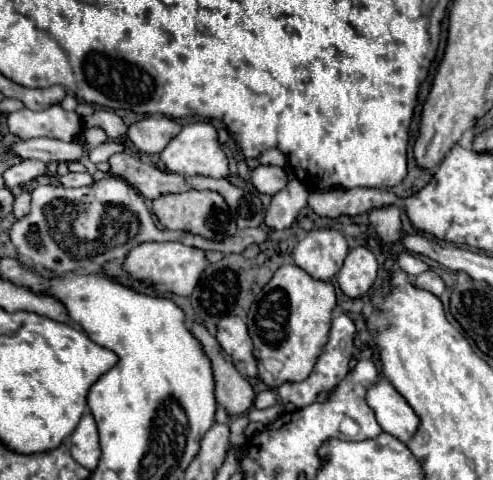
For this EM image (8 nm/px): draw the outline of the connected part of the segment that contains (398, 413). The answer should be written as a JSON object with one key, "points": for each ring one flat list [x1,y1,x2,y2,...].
{"points":[[384,376,368,390,366,400,370,408,374,408,376,420,386,434,396,436,400,442,408,442,412,438,412,432,416,432,416,424,420,424,420,420,416,420,416,412,408,408,404,396,400,396,400,392,396,392]]}

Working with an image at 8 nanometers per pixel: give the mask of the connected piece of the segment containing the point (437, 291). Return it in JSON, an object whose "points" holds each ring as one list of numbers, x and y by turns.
{"points":[[422,272,420,276,416,276,414,278,414,286,416,288,420,288,420,290,428,290,428,292,432,292,434,296,440,296,442,292,444,292,444,282,442,282,442,278,438,276,438,274,434,274,434,272]]}

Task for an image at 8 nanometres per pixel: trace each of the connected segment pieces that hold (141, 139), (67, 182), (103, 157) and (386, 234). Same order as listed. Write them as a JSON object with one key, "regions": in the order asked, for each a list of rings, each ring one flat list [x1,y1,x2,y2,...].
{"regions":[[[146,116,132,126,128,126,130,142,146,152,146,154,160,154,166,144,180,132,180,124,166,116]],[[70,172,68,176,58,176,58,180,60,180,64,186,74,186,74,188,78,188,78,186,88,186,88,184,92,184,92,182,94,182,94,176,88,174,88,172,84,172,84,174,74,174,74,172]],[[105,142,93,148,89,152,89,158,94,164,108,161,108,158,116,152,123,152,125,146,121,143]],[[386,206,380,210,372,210,368,212,368,218,384,246,390,248,400,242,400,208]]]}

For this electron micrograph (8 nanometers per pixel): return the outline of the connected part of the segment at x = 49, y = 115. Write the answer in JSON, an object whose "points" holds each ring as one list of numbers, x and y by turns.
{"points":[[54,104,46,110,32,112,28,108,6,114,6,126,10,134,28,140,36,136,50,136,60,138,64,142,72,142,76,138,76,132,82,132,82,120,76,112,66,112,60,104]]}

